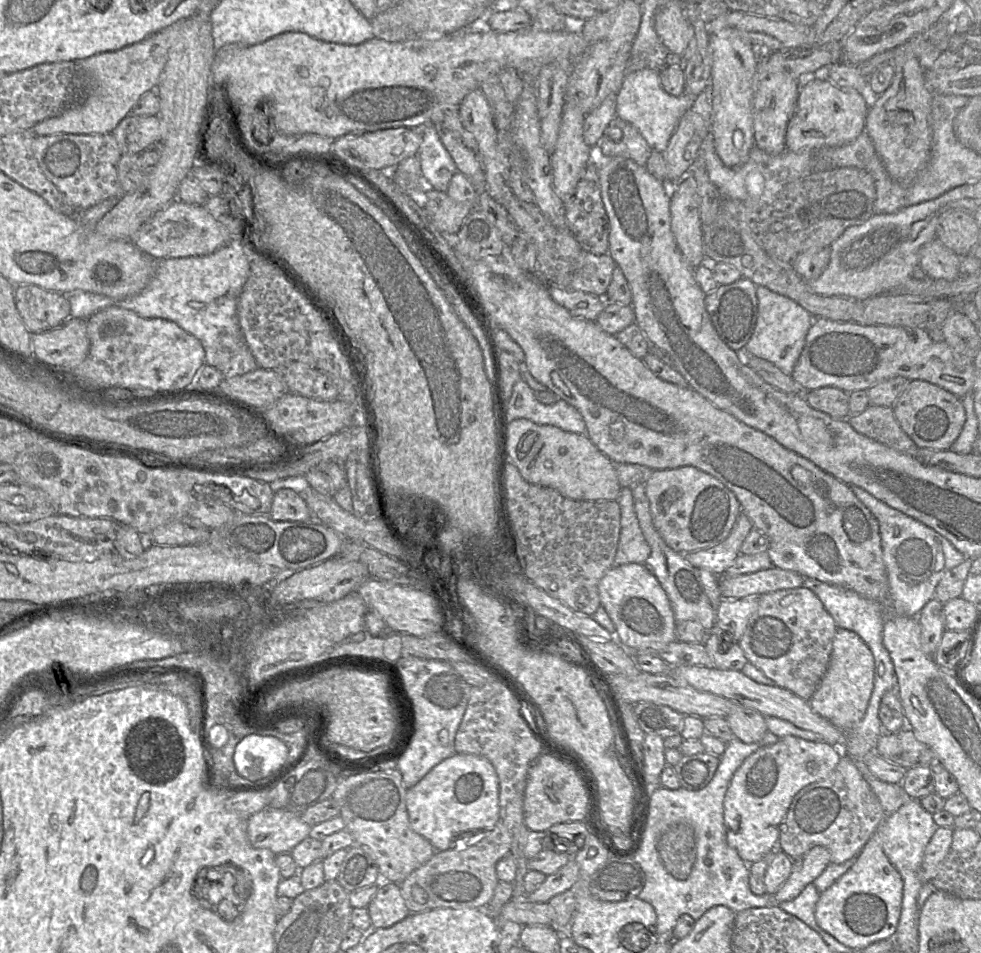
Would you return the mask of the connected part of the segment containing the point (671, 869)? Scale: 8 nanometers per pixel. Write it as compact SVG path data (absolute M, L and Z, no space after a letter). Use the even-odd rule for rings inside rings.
M687 823L673 825L661 835L657 851L668 873L677 880L686 880L697 854L693 827Z

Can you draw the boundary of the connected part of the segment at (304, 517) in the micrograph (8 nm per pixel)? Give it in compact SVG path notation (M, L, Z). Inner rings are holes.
M282 488L274 493L269 517L275 521L321 523L312 518L305 500L290 488Z

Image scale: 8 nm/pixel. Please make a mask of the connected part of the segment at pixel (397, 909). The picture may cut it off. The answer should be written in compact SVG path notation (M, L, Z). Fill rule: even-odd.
M379 882L378 890L367 906L372 926L389 928L405 919L410 911L401 894L400 884Z

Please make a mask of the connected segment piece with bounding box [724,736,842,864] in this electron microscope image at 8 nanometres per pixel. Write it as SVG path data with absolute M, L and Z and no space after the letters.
M785 736L783 738L779 738L777 743L761 747L755 753L751 754L748 758L745 759L739 769L735 772L724 798L724 823L728 845L734 848L738 852L741 859L747 864L752 864L765 857L769 857L770 860L770 855L778 848L780 826L786 817L794 796L804 787L826 779L840 762L841 757L842 752L837 747L834 747L823 740L819 742L811 742L795 736Z

